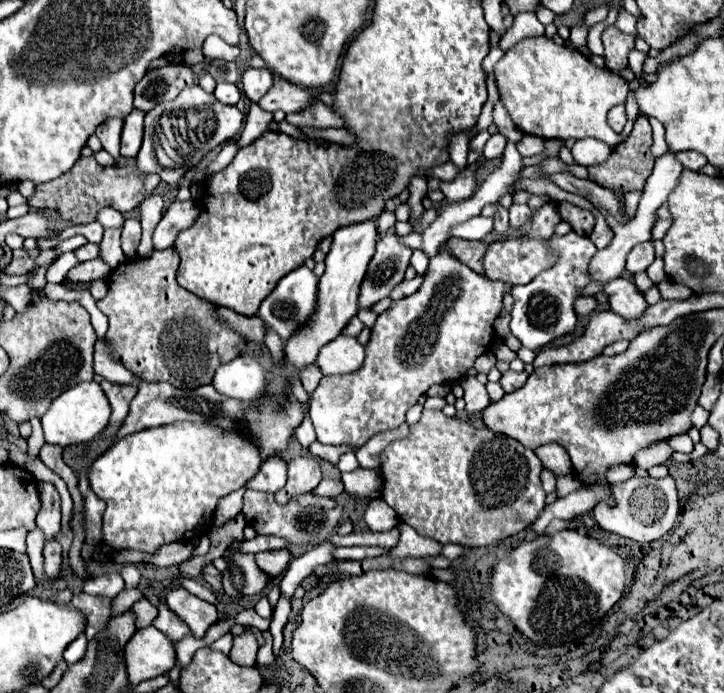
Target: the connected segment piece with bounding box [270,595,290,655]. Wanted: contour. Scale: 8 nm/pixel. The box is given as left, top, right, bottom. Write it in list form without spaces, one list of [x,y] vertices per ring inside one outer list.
[[[280,595],[278,605],[274,609],[274,615],[272,615],[272,623],[270,623],[270,633],[274,637],[274,653],[276,655],[282,649],[282,629],[284,629],[286,621],[288,621],[288,615],[290,615],[290,597]]]

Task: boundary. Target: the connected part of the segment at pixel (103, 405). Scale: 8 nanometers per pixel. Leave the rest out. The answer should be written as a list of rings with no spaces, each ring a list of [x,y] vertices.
[[[96,381],[90,383],[78,383],[70,387],[68,391],[60,393],[56,401],[52,401],[50,409],[42,415],[42,427],[44,427],[44,439],[52,445],[84,445],[94,441],[108,425],[110,419],[110,403],[102,391],[102,387]]]

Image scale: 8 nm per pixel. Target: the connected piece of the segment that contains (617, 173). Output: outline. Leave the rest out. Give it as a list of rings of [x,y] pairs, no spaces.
[[[638,115],[628,139],[624,143],[616,145],[604,163],[588,167],[588,175],[594,183],[598,183],[600,187],[608,187],[612,191],[624,191],[624,193],[642,191],[646,179],[650,177],[650,173],[654,169],[654,161],[656,161],[656,157],[650,153],[650,147],[652,147],[652,127],[650,127],[646,115]]]

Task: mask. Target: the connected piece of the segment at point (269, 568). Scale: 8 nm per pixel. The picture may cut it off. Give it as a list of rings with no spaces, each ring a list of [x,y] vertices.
[[[276,549],[276,551],[264,551],[256,553],[256,565],[264,569],[270,577],[278,577],[286,571],[290,563],[290,551],[288,549]]]

